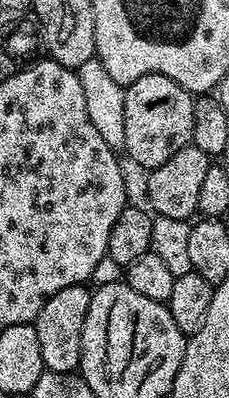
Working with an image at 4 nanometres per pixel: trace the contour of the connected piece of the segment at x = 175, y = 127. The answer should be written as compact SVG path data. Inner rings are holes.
M147 74L126 87L124 99L126 140L123 153L129 154L138 165L145 166L145 171L151 172L166 164L174 152L189 146L194 128L194 98L187 90L174 84L174 80L161 74Z

